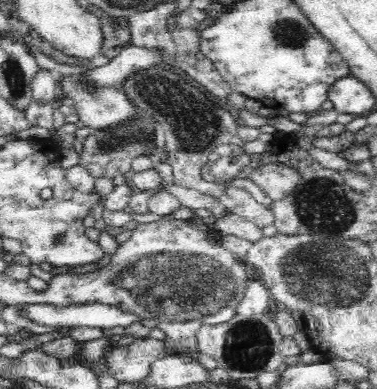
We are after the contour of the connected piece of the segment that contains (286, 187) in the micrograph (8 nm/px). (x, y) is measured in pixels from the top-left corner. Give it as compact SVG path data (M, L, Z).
M267 163L261 164L249 177L265 195L275 201L294 190L299 174L288 165Z

